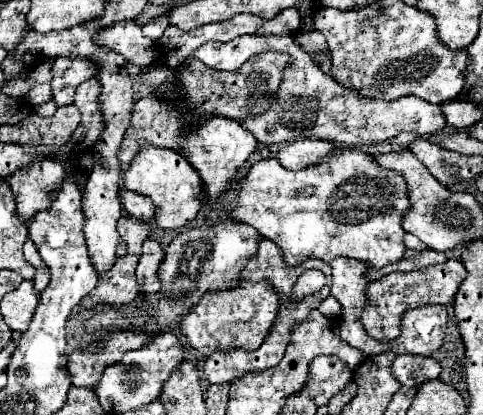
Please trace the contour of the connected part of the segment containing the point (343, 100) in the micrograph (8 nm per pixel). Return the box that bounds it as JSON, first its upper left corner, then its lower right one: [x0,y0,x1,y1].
[228,36,448,146]

